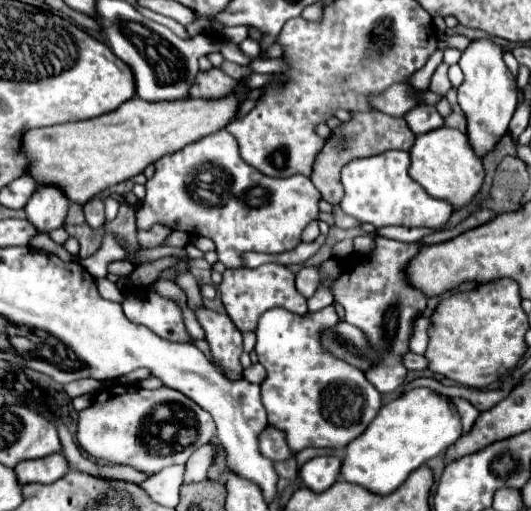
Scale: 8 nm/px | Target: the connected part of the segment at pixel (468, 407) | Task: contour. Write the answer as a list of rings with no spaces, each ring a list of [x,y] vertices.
[[[452,397],[452,403],[456,405],[456,409],[458,409],[460,417],[462,417],[464,433],[466,433],[466,431],[470,431],[472,423],[476,421],[476,417],[478,417],[478,413],[480,413],[480,411],[478,411],[470,401],[466,401],[466,399],[462,399],[462,397]]]

